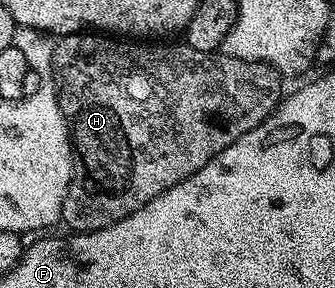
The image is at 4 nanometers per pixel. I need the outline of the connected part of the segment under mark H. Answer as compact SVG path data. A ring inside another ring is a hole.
M70 32L67 36L58 37L54 43L55 49L51 52L51 68L55 71L55 77L53 77L55 95L59 97L63 115L69 121L73 149L71 185L63 203L61 220L64 225L67 223L71 227L72 233L96 232L102 228L108 228L110 224L115 224L121 218L131 216L137 210L141 210L141 206L153 202L153 198L157 198L165 190L177 186L177 182L197 174L201 170L201 166L205 166L213 158L217 158L217 154L221 154L221 150L225 150L225 146L233 146L233 142L237 142L237 138L241 138L241 134L249 134L249 130L253 130L263 122L265 117L270 116L285 92L284 81L279 73L268 64L229 56L223 50L202 52L193 50L193 46L189 46L185 42L179 42L179 44L132 42L127 38L112 38L107 34L84 34L83 32Z

